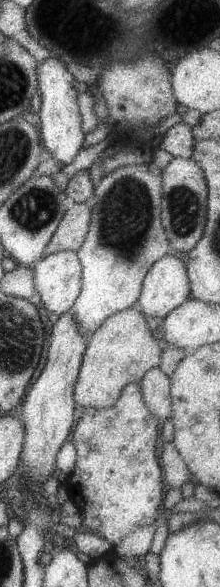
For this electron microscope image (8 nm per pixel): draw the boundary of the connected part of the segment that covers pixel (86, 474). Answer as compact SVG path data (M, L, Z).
M129 382L121 388L121 393L113 405L101 409L83 409L81 417L73 427L70 443L76 449L75 467L63 479L68 499L77 507L84 529L106 539L113 546L127 533L131 533L137 527L151 525L158 519L157 510L166 490L162 470L159 469L160 465L157 465L155 457L159 424L142 400L139 385Z

